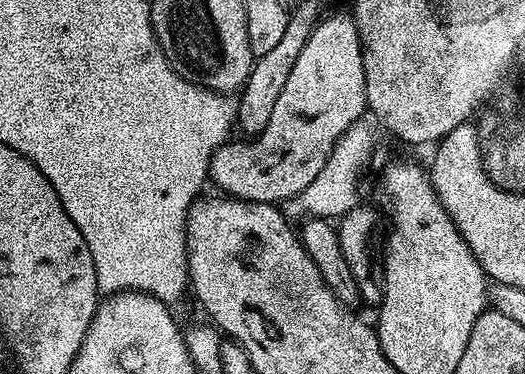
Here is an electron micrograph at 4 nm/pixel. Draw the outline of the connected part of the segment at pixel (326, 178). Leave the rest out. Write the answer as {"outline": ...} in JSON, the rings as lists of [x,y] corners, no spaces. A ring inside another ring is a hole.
{"outline":[[[365,119],[353,123],[333,147],[328,164],[320,170],[320,174],[316,176],[311,186],[306,187],[292,199],[283,201],[284,217],[296,222],[307,218],[338,220],[348,210],[354,208],[360,202],[358,180],[364,168],[369,164],[378,142],[378,134],[375,129],[377,130],[377,127]]]}

